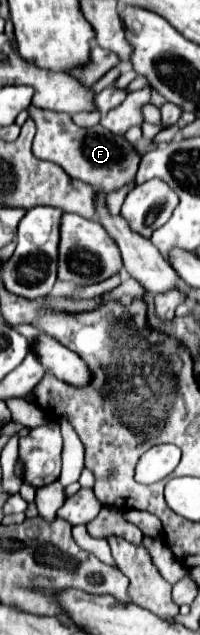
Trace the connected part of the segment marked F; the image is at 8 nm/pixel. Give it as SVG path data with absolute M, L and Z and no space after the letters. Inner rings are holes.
M28 107L28 113L38 127L34 145L32 145L32 153L38 159L60 165L72 179L84 181L104 195L118 191L126 185L134 185L142 155L126 141L124 135L110 133L102 125L96 125L90 129L78 127L70 119L68 113L44 111L44 109L36 109L36 107Z

